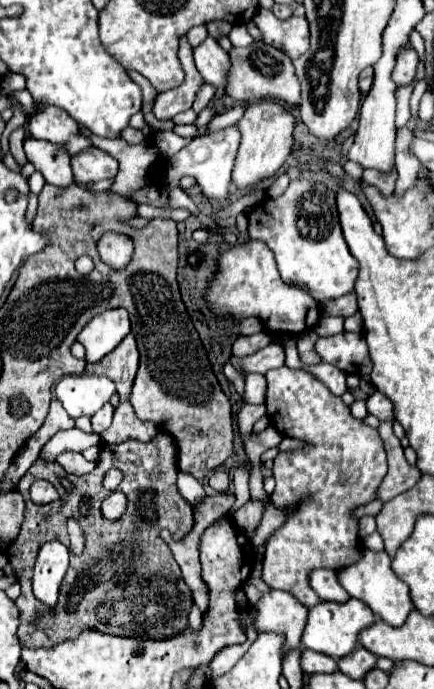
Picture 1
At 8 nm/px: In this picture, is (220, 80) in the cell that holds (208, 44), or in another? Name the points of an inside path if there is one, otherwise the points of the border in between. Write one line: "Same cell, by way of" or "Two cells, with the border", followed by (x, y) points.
Same cell, by way of (214, 62)

